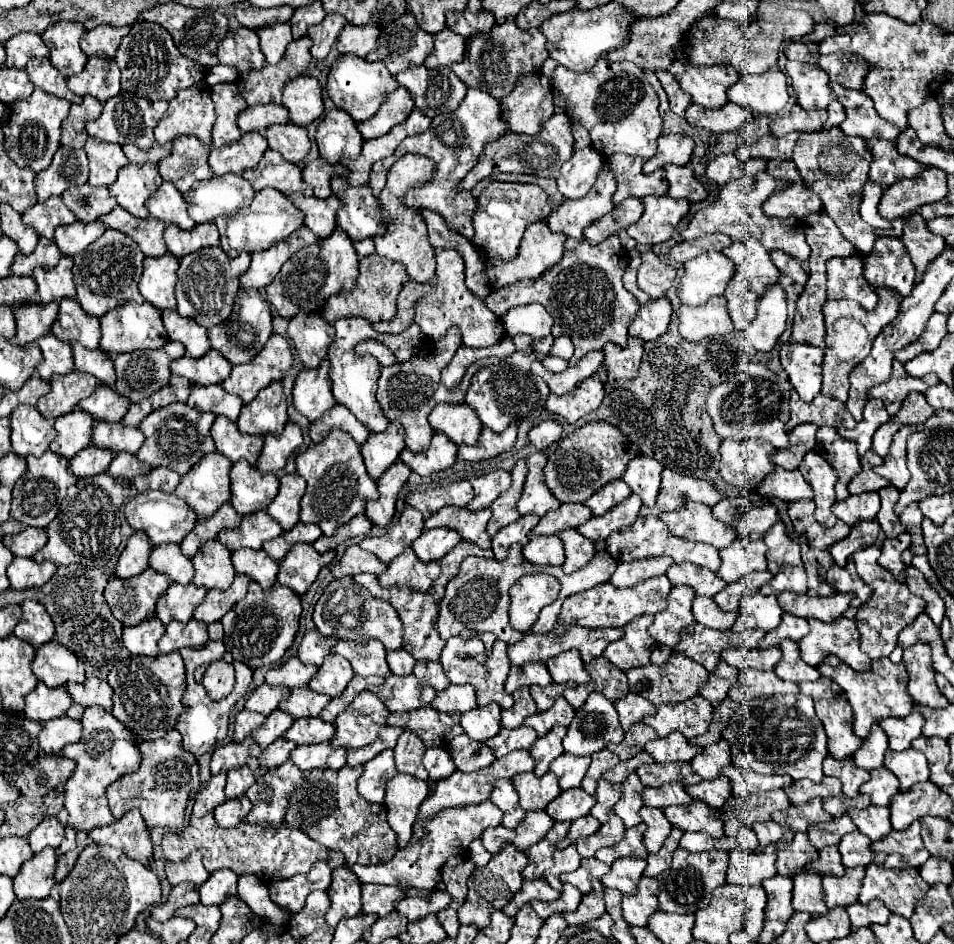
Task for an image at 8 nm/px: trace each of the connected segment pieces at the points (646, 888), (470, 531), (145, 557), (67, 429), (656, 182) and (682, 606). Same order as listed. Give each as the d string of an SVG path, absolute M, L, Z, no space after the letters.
M641 878L635 896L623 896L623 918L631 926L647 926L649 918L659 910L657 906L657 880Z
M445 506L441 508L437 514L433 514L431 518L425 520L425 528L451 528L457 530L463 540L473 542L481 548L491 548L491 538L487 536L487 522L491 518L491 510L479 510L479 512L471 512L467 508L459 510L455 506Z
M135 532L119 556L119 562L115 568L117 576L119 578L131 578L131 576L145 572L149 568L151 548L153 546L149 544L149 538L143 532Z
M75 410L65 414L63 418L55 420L55 430L59 432L57 438L51 442L51 450L65 458L73 458L79 450L87 448L93 438L93 418Z
M611 154L605 158L611 168L617 190L613 194L613 204L619 206L625 198L645 198L645 196L665 196L669 190L669 182L663 170L655 170L653 174L643 174L643 158L633 158L625 154Z
M675 586L671 590L667 610L655 614L655 622L651 626L651 636L655 638L657 644L677 650L681 632L687 626L695 624L695 618L691 614L693 598L695 598L695 590L691 586Z

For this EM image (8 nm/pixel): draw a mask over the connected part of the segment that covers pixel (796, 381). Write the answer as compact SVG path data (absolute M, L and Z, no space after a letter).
M789 342L779 350L781 366L803 402L811 402L821 392L823 348Z

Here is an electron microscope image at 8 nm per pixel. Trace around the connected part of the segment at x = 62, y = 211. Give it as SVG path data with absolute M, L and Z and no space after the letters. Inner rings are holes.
M49 198L47 202L37 202L31 210L23 214L23 224L33 226L39 236L53 240L53 232L61 224L73 224L75 214L61 202L61 198Z

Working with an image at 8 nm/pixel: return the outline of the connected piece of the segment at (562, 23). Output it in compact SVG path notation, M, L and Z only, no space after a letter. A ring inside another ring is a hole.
M609 2L607 6L591 8L591 10L571 10L563 14L555 14L541 24L541 32L547 36L547 50L553 60L573 72L587 72L593 64L605 56L609 50L623 46L627 42L627 30L631 24L631 14L627 10Z

